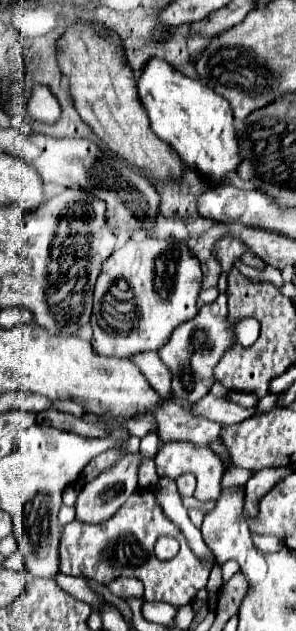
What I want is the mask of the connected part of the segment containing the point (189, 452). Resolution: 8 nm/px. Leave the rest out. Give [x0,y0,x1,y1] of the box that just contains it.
[155,442,223,500]

